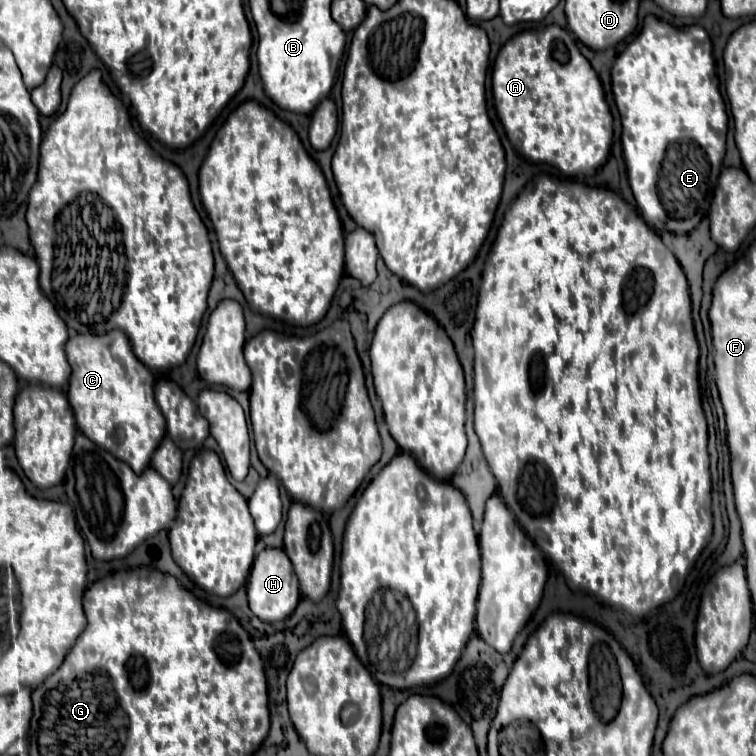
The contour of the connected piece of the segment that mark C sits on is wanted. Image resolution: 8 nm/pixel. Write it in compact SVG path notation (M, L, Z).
M110 331L110 335L72 335L66 341L66 359L72 367L70 383L68 383L68 401L74 409L78 429L90 437L96 445L110 451L114 457L128 463L136 473L142 473L152 459L154 449L166 435L166 419L154 401L154 381L156 375L134 359L130 351L130 341L122 331Z

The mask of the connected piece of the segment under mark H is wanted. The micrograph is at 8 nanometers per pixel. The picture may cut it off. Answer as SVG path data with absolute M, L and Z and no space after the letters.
M266 547L262 549L250 569L250 577L248 577L248 601L250 601L250 609L256 617L260 617L262 621L282 621L286 619L298 605L300 601L300 587L298 587L298 577L292 569L292 563L288 559L288 555L284 553L284 549L274 549L274 547Z

